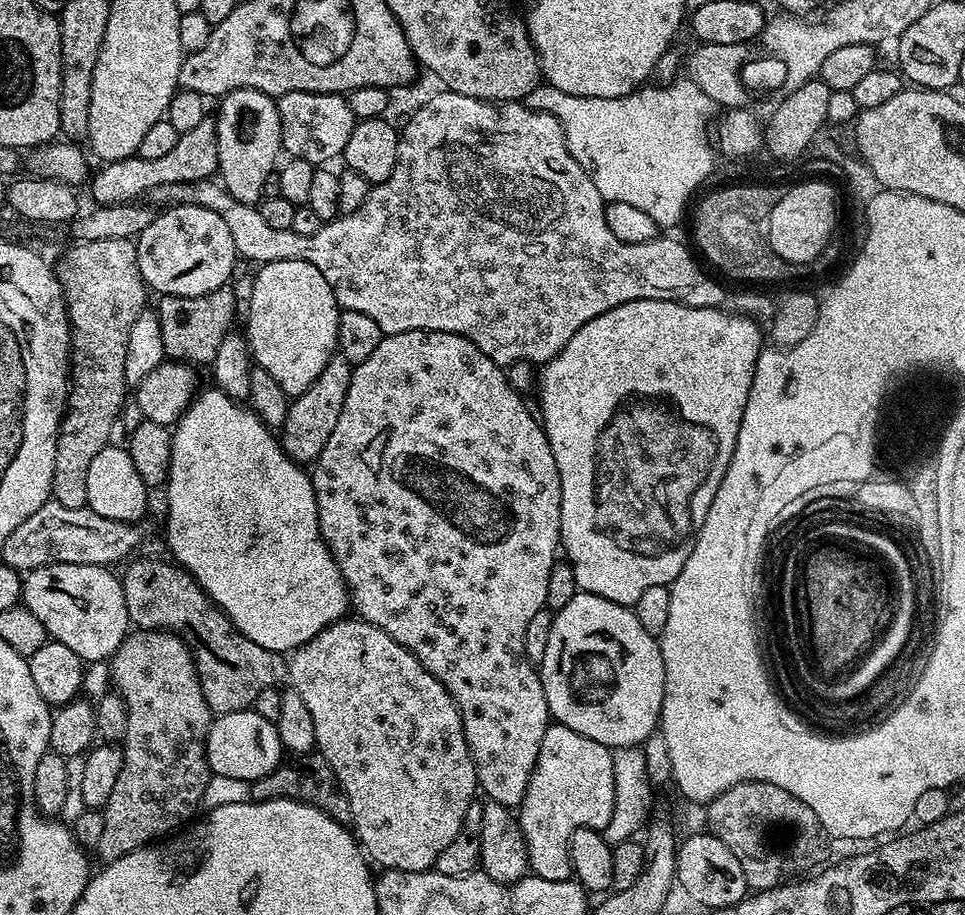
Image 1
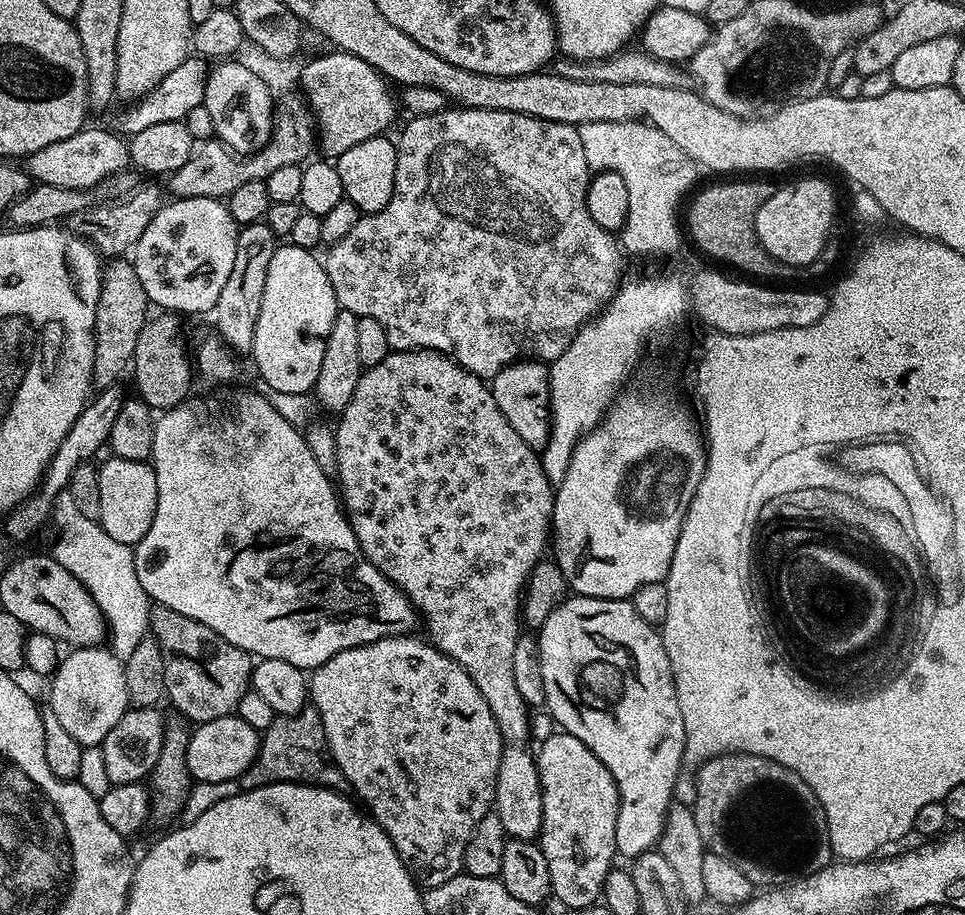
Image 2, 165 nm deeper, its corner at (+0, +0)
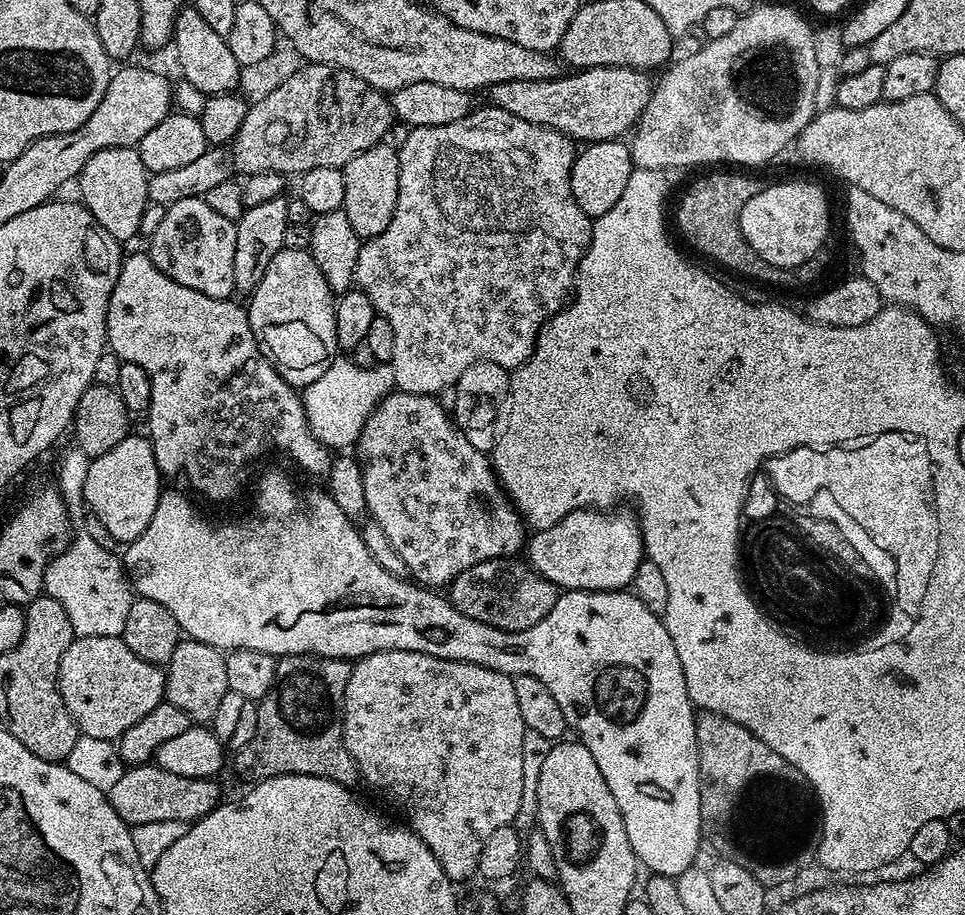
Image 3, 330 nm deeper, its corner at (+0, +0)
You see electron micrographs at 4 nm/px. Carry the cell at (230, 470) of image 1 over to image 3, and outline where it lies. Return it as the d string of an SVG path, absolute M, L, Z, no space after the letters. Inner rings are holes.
M268 472L260 480L256 488L256 505L245 520L232 520L229 524L219 524L216 520L207 520L186 497L180 492L161 491L158 506L154 506L154 518L150 518L150 526L138 534L138 538L127 545L122 552L122 563L125 573L137 597L159 602L166 606L170 614L174 614L174 622L178 622L181 633L185 637L209 644L219 650L245 648L246 650L262 650L277 658L285 656L329 656L355 662L362 656L375 652L390 650L406 650L418 654L430 654L434 658L446 658L454 662L470 662L495 672L503 672L505 676L533 676L538 678L554 694L554 702L562 706L562 714L566 718L569 729L578 737L579 743L590 750L598 770L602 770L602 778L606 778L606 786L610 786L610 794L614 794L614 802L618 802L618 810L622 814L622 822L626 826L626 838L630 838L630 846L634 850L637 861L649 869L649 873L657 876L677 878L697 863L696 851L702 844L700 826L700 748L696 744L696 718L694 705L686 690L686 674L682 674L682 662L678 662L678 650L674 650L674 642L666 630L663 619L655 616L637 596L628 590L610 592L590 592L587 590L568 590L554 602L554 610L542 618L542 622L534 622L530 630L507 632L494 626L486 626L486 622L478 622L478 618L466 618L452 605L447 595L439 591L423 587L411 579L395 577L374 560L361 536L361 529L354 520L347 517L335 502L330 492L320 488L296 488L296 484L284 472Z

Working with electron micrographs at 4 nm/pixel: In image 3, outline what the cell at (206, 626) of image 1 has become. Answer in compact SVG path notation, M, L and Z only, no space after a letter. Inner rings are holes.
M191 638L181 639L166 665L165 701L186 713L195 723L211 723L219 703L229 692L225 655L209 644Z

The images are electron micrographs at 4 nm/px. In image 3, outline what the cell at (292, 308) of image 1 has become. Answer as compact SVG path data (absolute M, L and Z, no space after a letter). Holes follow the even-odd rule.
M284 247L281 252L274 254L274 262L270 262L270 266L266 266L266 274L262 274L262 282L258 282L256 289L250 293L249 300L252 301L247 301L246 307L248 310L248 321L252 327L254 338L262 350L262 354L271 362L274 370L278 370L280 377L297 390L303 389L304 385L314 382L318 378L322 378L322 374L326 374L326 370L338 356L336 346L336 306L334 303L334 293L329 290L326 278L322 278L322 270L318 270L311 251L303 252L302 250L290 250Z

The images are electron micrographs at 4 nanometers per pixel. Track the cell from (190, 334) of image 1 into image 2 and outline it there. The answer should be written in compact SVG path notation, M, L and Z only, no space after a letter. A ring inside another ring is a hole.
M167 310L156 315L145 320L138 334L138 346L134 346L130 376L136 379L135 395L139 399L153 410L167 410L189 399L192 376L194 380L194 364L190 359L190 344L188 348L180 333L181 317Z

